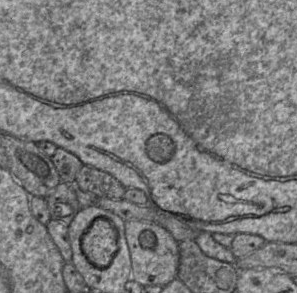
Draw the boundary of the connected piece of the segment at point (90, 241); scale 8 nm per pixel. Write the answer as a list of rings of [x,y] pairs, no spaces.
[[[96,217],[81,243],[88,263],[97,269],[105,269],[118,253],[118,230],[110,219]]]

